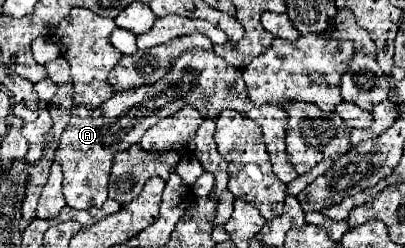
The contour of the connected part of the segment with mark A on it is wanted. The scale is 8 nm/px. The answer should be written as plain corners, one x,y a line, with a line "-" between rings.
191,50
179,56
171,64
169,72
151,86
139,86
139,88
115,92
97,110
87,110
83,104
73,106
71,120
63,130
59,148
55,150
55,162
63,170
63,194
65,194
67,206
85,208
85,210
93,206
97,208
103,206
103,202
107,200
107,180
109,180
109,170
111,170
115,152
129,150
133,144
139,144
143,134
151,126
179,112
183,106
193,106
199,110
203,118
211,118
211,120
215,120
225,108
237,110
237,112
251,112
243,116
255,120
263,128
263,138
267,144
267,152
271,156
275,176
283,184
289,184
291,180
297,178
285,152
287,114
283,112
283,108
275,104
265,104
265,106
251,104
251,100
247,100
247,88
243,84
239,68
233,68
231,64
215,56
215,52

